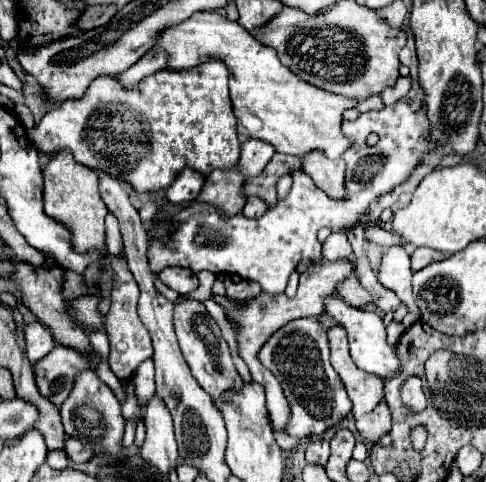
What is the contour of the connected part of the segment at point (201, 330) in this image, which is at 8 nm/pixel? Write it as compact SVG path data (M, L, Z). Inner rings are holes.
M202 301L178 303L176 309L174 309L174 329L176 329L178 345L182 349L182 355L184 355L186 363L188 363L194 379L198 381L198 385L214 401L222 399L224 393L238 391L238 387L242 387L242 377L240 377L240 373L236 371L234 363L232 363L232 355L230 355L228 343L224 341L224 337L220 333L220 327L210 317L210 313L202 305Z

